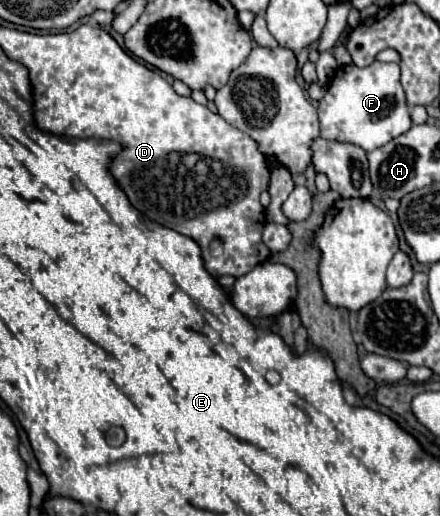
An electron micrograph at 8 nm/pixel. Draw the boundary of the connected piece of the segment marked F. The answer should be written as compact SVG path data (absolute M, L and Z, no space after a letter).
M374 61L368 67L340 67L330 79L324 97L318 101L318 119L320 137L340 143L354 143L364 151L378 149L400 133L406 133L412 119L406 93L400 83L400 65Z

